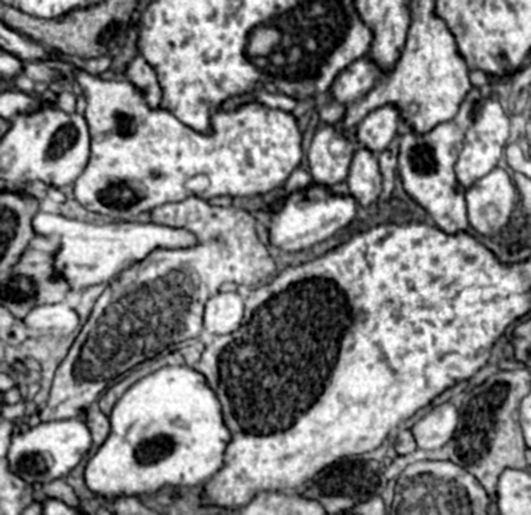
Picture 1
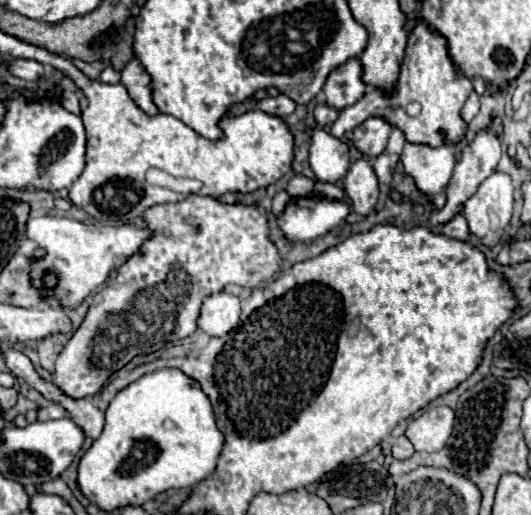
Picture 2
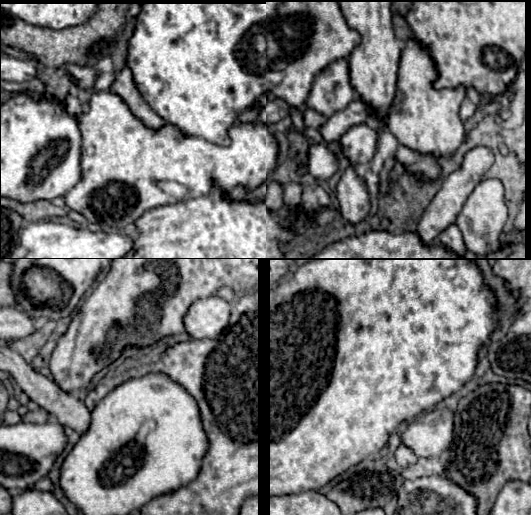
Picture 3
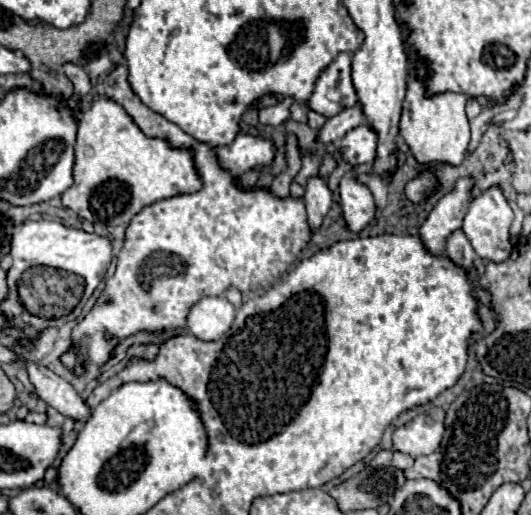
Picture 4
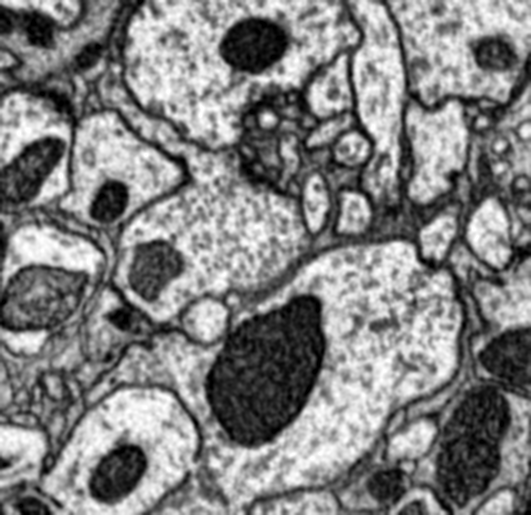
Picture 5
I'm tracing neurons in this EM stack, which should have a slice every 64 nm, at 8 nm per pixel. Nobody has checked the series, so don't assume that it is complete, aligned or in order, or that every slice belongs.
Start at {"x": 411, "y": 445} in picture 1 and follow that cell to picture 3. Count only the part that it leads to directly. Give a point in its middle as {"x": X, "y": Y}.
{"x": 405, "y": 456}

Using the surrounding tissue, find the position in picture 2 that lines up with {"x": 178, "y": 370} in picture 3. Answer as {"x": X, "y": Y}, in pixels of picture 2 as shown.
{"x": 186, "y": 369}

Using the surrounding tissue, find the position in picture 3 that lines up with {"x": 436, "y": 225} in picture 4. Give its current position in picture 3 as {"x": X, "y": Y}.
{"x": 430, "y": 227}

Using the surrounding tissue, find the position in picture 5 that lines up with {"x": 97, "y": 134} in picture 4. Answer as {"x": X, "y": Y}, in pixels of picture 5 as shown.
{"x": 97, "y": 134}

